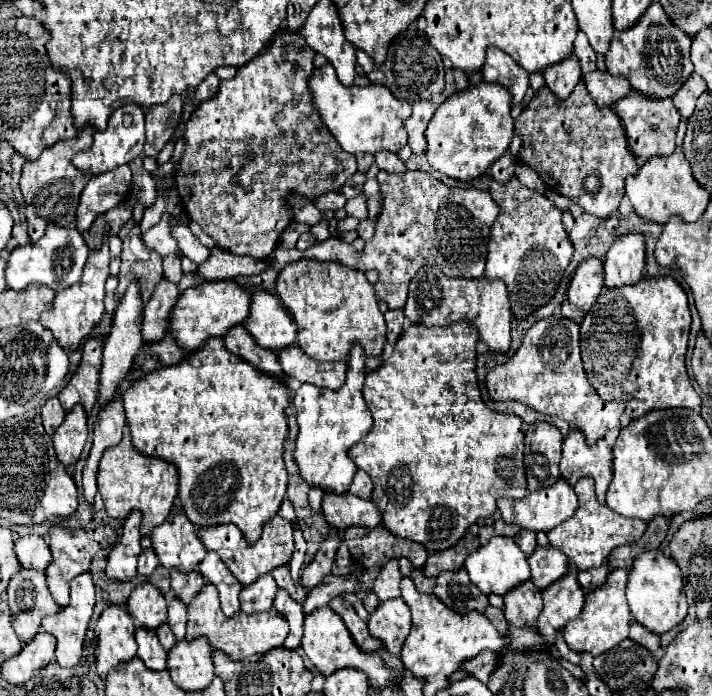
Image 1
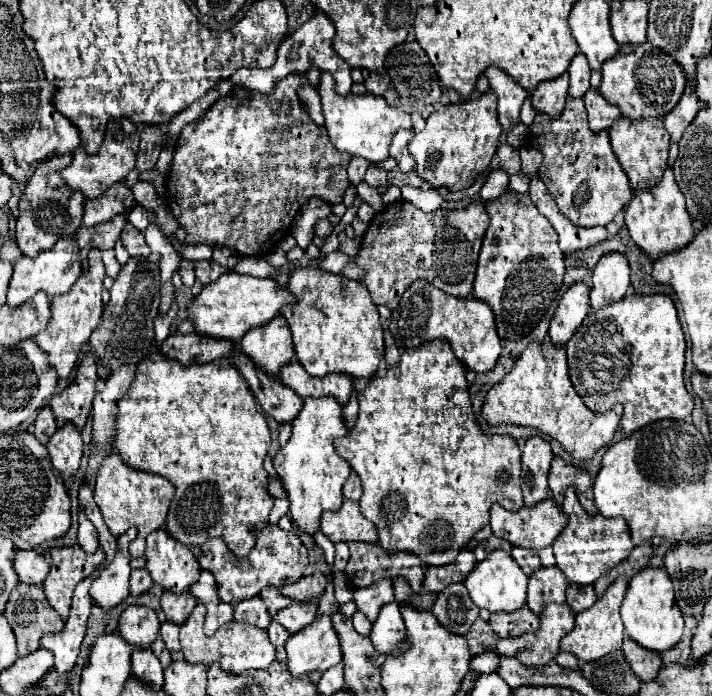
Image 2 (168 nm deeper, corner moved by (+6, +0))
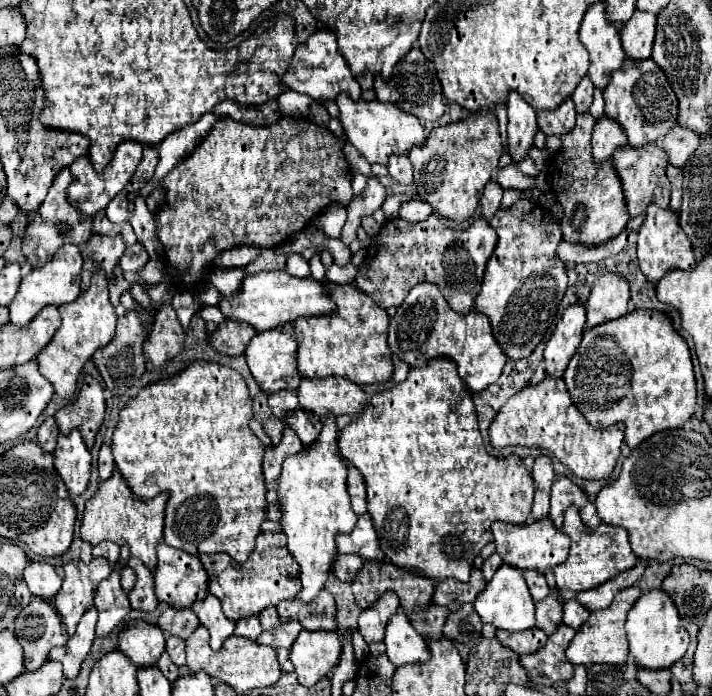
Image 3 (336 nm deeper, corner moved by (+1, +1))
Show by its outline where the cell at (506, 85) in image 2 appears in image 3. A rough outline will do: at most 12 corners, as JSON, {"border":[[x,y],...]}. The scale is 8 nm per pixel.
{"border":[[512,91],[508,99],[508,155],[528,157],[536,111]]}

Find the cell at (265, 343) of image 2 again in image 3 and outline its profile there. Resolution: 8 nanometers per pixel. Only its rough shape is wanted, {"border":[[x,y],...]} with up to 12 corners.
{"border":[[292,323],[258,333],[246,361],[264,393],[296,389]]}

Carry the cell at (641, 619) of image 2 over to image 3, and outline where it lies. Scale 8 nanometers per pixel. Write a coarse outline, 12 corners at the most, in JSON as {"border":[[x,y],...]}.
{"border":[[664,591],[630,609],[626,635],[640,669],[670,669],[688,631]]}

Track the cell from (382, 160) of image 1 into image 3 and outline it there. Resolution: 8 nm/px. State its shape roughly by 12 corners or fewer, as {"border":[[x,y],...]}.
{"border":[[370,177],[366,189],[346,207],[348,219],[340,237],[356,239],[362,219],[380,209],[384,187]]}

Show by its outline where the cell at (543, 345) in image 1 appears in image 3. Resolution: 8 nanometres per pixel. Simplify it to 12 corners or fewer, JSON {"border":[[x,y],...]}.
{"border":[[562,379],[510,397],[490,445],[550,451],[572,475],[608,479],[624,425],[594,429]]}

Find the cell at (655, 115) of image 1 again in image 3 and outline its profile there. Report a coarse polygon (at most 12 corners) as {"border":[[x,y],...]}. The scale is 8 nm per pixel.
{"border":[[626,145],[612,167],[630,219],[668,207],[668,159],[658,145]]}

